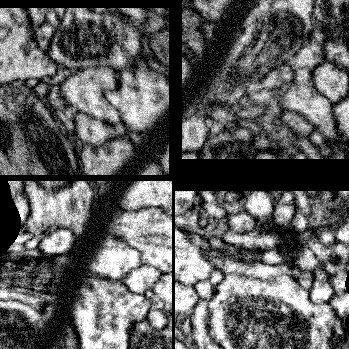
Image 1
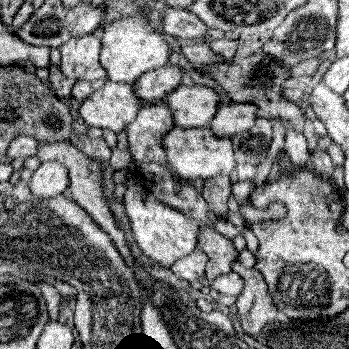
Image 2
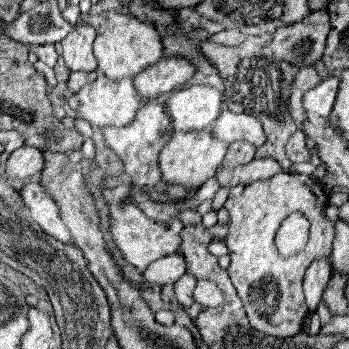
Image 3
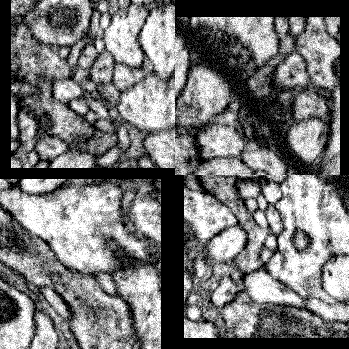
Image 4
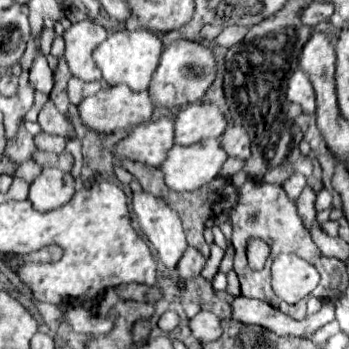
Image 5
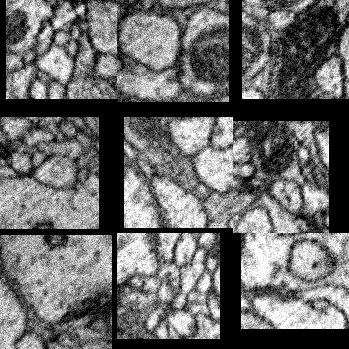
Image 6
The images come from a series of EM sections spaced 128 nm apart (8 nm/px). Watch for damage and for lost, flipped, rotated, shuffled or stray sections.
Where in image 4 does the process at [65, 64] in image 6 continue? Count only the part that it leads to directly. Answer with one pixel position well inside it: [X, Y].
[89, 55]

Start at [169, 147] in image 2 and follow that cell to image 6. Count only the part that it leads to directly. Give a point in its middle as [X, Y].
[220, 169]

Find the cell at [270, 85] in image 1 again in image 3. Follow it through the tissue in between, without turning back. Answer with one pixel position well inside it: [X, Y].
[306, 79]

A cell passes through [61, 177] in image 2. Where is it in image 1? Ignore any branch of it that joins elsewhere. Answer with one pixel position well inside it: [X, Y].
[58, 242]

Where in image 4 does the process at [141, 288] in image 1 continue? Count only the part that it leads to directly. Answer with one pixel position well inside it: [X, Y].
[224, 248]

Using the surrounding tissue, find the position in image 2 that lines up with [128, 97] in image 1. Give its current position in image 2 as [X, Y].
[107, 58]

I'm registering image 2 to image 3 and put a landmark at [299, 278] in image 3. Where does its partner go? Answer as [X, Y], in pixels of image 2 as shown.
[335, 264]

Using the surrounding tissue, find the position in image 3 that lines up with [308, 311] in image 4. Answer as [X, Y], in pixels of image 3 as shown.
[253, 318]

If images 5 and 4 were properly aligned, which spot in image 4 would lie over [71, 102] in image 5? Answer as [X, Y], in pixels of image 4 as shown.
[121, 86]

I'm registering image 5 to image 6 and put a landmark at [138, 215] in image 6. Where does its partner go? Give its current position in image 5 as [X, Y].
[118, 220]

